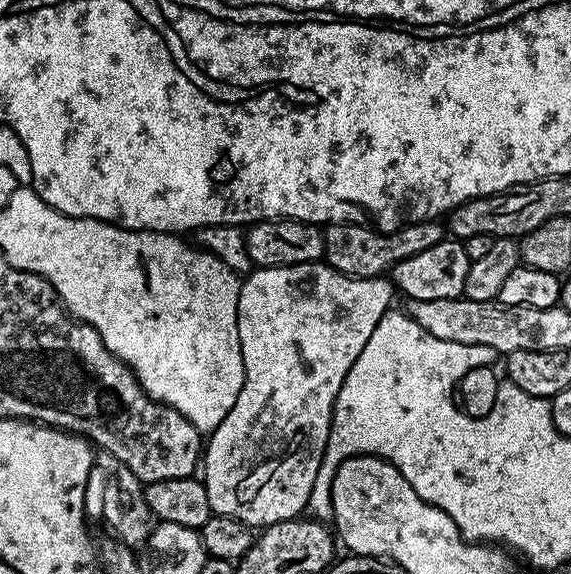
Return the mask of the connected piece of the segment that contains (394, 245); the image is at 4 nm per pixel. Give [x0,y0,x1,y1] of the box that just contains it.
[323,221,445,279]

